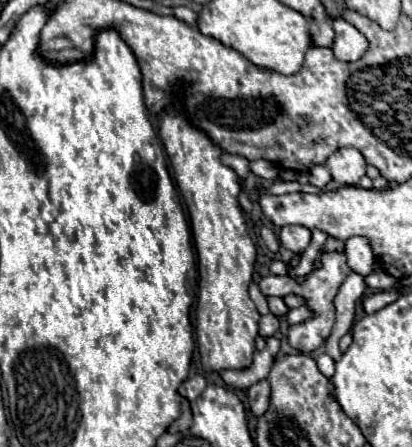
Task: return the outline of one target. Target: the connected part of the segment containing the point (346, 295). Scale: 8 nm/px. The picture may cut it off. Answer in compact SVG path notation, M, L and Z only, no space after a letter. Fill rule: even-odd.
M352 273L348 275L348 279L342 283L342 287L338 289L338 295L334 299L334 305L336 305L336 325L330 333L330 337L326 339L326 353L338 361L342 357L340 349L338 349L338 341L344 333L350 331L352 323L354 323L354 317L356 317L356 309L360 305L360 299L366 291L366 283L364 283L364 277L358 275L358 273Z

